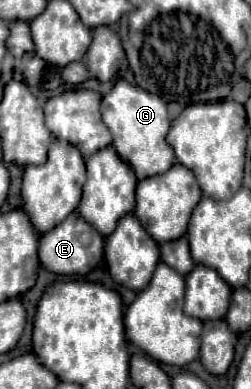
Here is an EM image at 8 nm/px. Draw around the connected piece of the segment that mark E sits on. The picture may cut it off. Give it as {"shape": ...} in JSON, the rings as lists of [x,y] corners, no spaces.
{"shape":[[[71,213],[55,229],[47,231],[39,239],[39,259],[41,265],[59,275],[87,275],[103,259],[103,235],[95,231],[79,213]]]}

